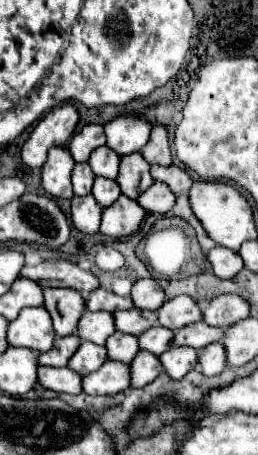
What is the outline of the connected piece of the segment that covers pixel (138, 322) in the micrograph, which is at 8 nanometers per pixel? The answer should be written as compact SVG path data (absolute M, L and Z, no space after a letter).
M142 309L116 311L114 319L116 319L116 329L122 333L130 333L130 335L140 335L156 323L156 315L150 311L142 311Z

